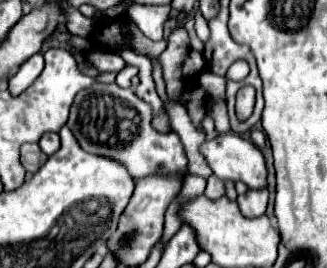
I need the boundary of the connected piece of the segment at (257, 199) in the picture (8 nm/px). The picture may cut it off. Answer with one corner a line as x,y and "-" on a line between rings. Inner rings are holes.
248,190
246,194
238,196
240,212
246,218
262,216
266,212
266,204
268,204
268,190

